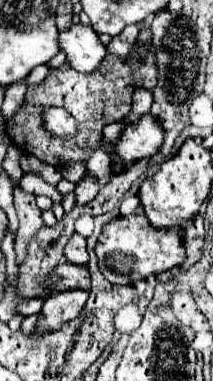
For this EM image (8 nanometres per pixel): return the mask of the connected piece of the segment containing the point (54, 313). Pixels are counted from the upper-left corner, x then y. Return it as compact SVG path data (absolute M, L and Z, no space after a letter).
M69 290L69 292L59 292L59 294L49 296L41 310L45 318L37 324L35 330L37 332L59 330L65 322L79 316L87 298L89 298L87 290Z

